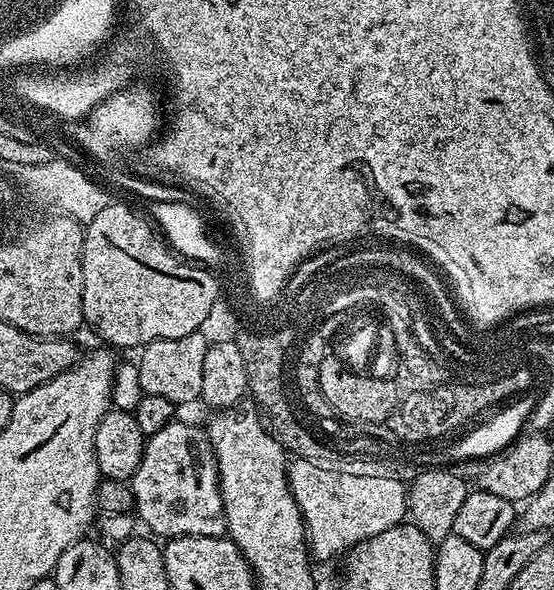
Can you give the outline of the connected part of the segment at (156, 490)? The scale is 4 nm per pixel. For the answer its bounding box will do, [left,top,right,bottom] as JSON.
[130,419,227,536]

